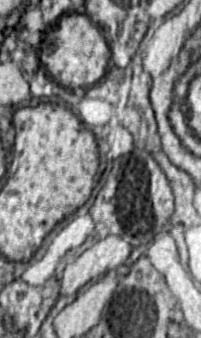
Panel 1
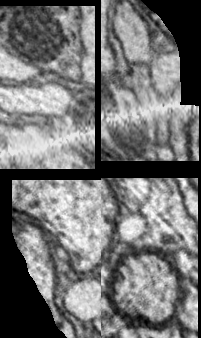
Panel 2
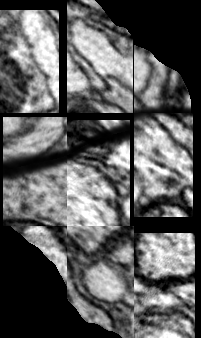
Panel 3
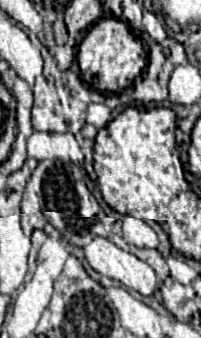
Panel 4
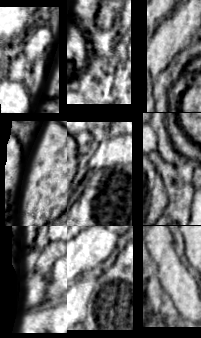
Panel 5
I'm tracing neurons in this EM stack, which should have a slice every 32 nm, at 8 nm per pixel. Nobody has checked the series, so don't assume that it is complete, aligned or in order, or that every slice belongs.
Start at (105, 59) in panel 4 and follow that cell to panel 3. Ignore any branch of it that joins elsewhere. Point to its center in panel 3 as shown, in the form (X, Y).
(164, 248)

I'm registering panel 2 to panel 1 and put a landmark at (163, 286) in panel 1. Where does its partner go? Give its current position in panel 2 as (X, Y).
(78, 43)

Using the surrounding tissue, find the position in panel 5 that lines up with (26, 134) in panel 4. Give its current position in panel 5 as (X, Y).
(156, 126)

